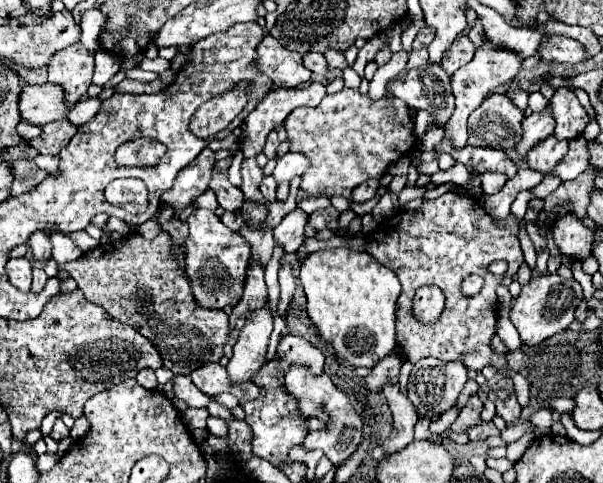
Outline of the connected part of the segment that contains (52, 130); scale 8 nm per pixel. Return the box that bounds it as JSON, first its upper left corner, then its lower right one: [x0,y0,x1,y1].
[30,118,76,154]

